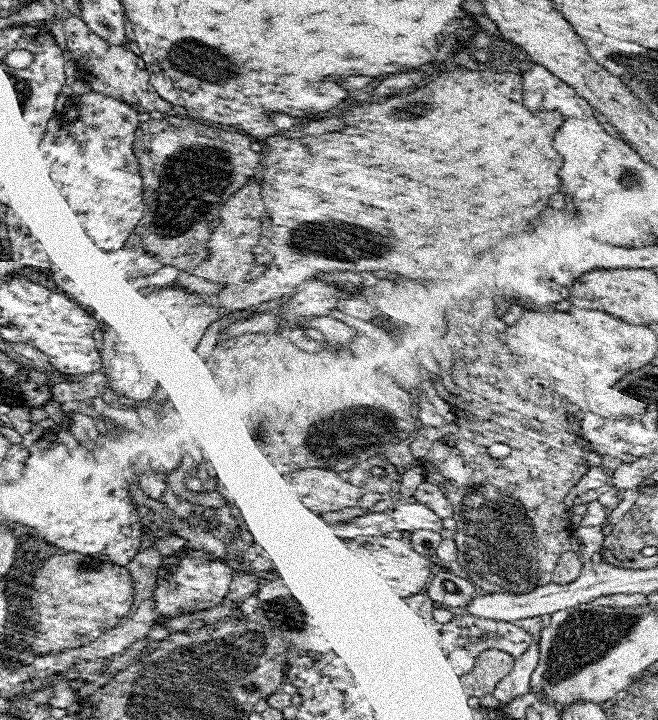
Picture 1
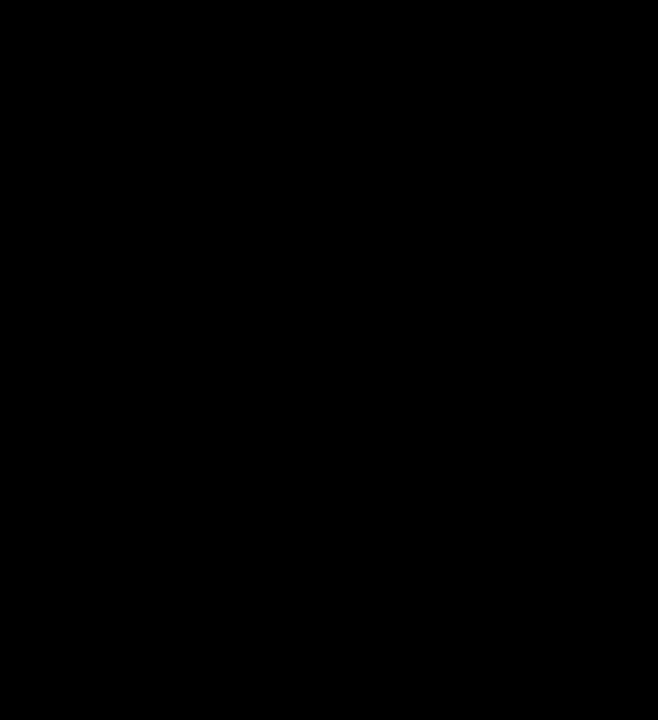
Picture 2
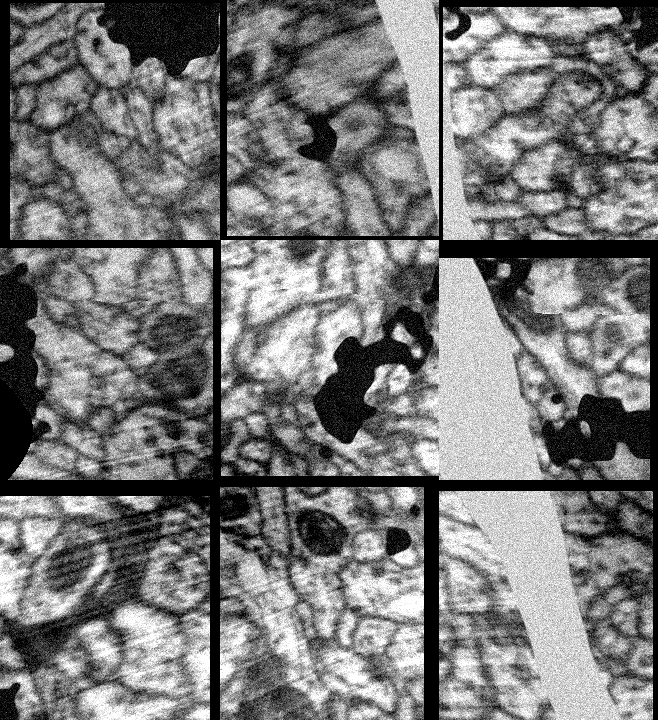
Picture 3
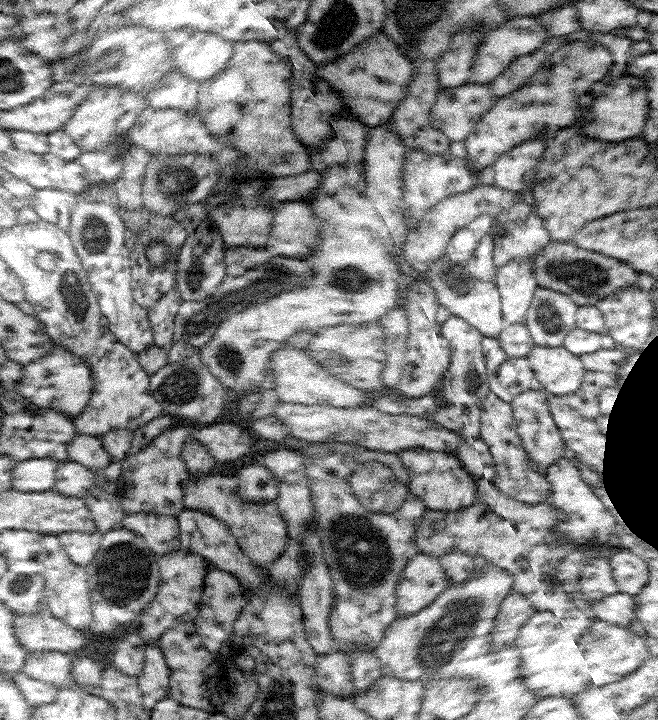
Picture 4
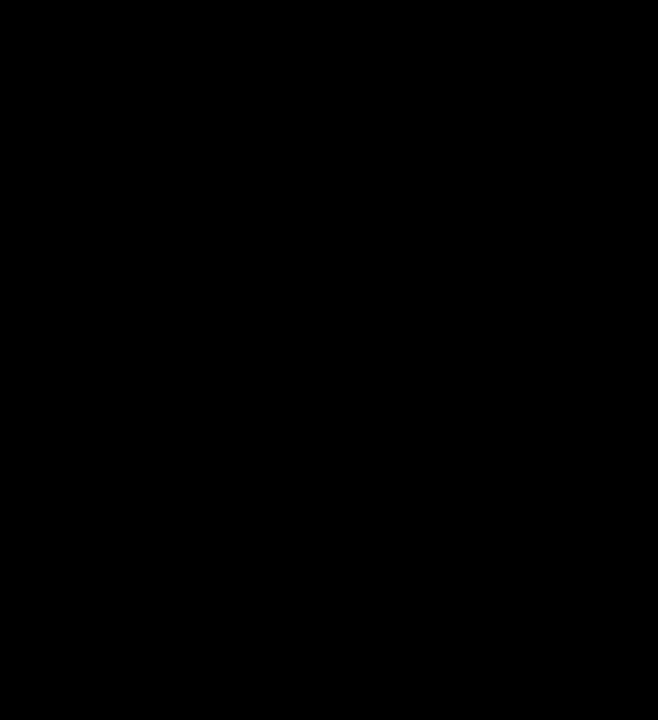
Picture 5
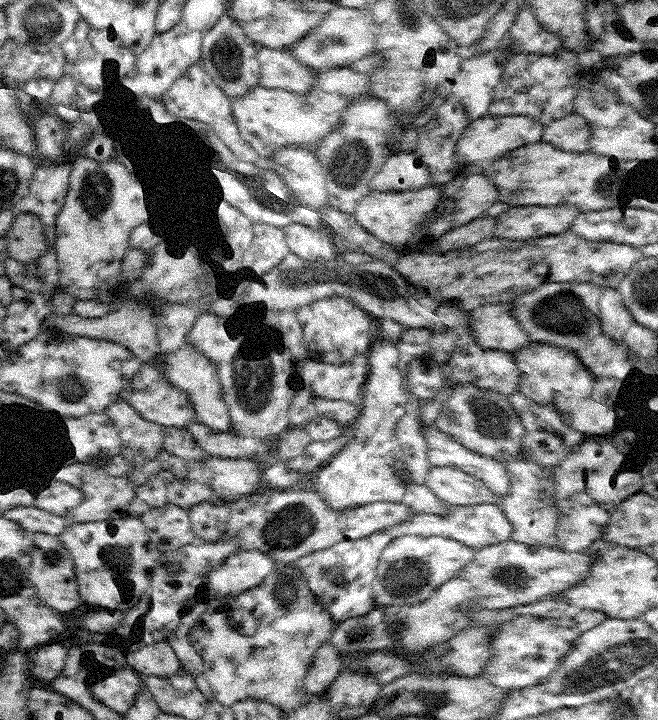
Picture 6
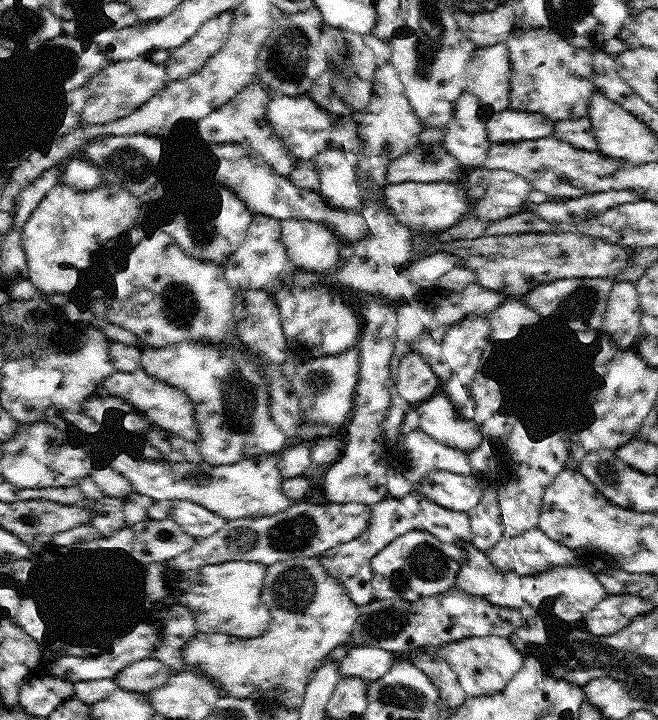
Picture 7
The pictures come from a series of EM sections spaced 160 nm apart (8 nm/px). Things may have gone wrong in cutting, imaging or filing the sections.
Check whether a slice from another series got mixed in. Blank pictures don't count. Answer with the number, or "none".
1

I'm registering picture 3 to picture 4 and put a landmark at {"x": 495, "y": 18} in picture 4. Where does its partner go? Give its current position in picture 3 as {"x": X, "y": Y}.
{"x": 497, "y": 29}

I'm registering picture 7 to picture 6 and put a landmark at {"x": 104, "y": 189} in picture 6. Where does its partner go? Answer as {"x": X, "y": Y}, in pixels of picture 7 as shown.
{"x": 81, "y": 199}

